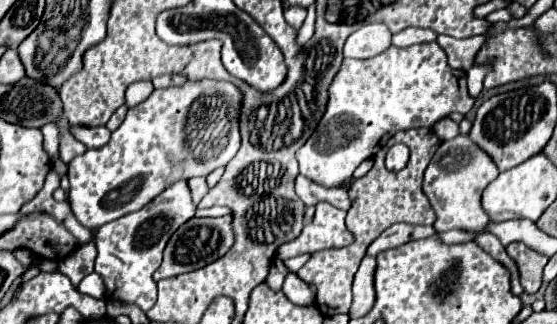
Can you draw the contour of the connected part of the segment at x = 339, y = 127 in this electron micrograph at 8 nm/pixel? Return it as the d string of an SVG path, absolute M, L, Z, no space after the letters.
M433 43L411 45L405 49L389 47L383 53L371 59L343 59L339 73L333 77L329 85L329 99L325 115L321 117L317 129L311 133L307 143L297 151L299 173L307 179L315 181L323 187L341 187L343 183L353 179L353 171L365 161L375 157L375 153L383 147L383 143L397 131L417 129L417 127L433 127L437 121L449 117L451 113L467 115L475 99L467 91L465 73L457 73L449 67L445 51Z

